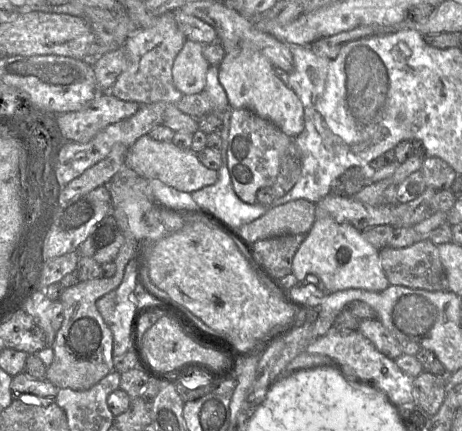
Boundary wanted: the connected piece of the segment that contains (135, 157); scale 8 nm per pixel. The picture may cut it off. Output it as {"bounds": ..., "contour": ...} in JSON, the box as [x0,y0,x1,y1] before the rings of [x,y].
{"bounds":[125,134,218,193],"contour":[[[148,134],[140,137],[128,148],[125,166],[147,179],[158,179],[179,191],[192,193],[205,186],[213,185],[218,178],[218,171],[208,169],[192,150],[177,147],[173,142],[162,142]]]}

